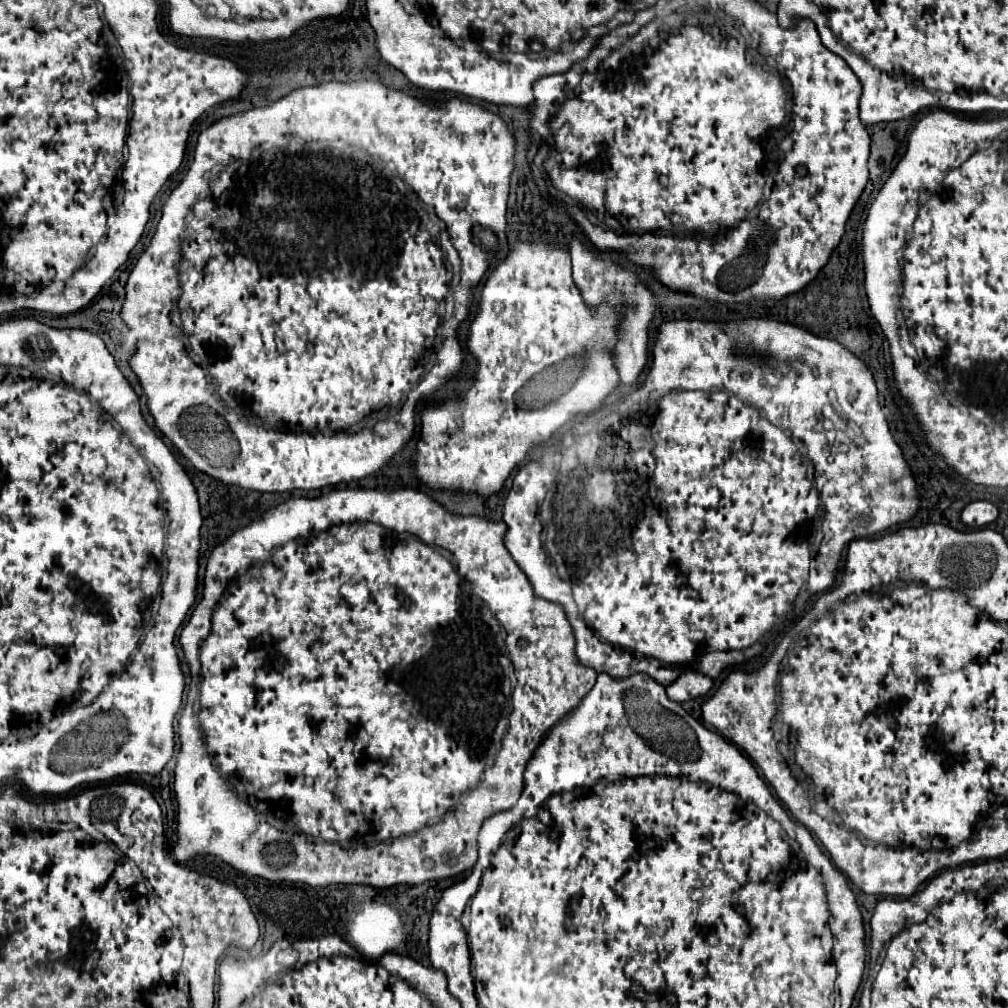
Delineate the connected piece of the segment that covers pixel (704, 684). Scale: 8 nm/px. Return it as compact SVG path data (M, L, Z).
M686 669L674 683L670 683L670 687L666 687L666 693L672 701L682 703L706 695L712 689L712 685L714 681L708 675L702 675L700 671L694 669Z

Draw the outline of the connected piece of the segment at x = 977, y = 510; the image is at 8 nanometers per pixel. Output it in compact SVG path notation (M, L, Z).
M986 499L982 501L972 501L964 507L960 519L964 525L972 527L972 529L978 529L978 527L986 527L990 525L992 521L996 521L998 517L998 507Z

